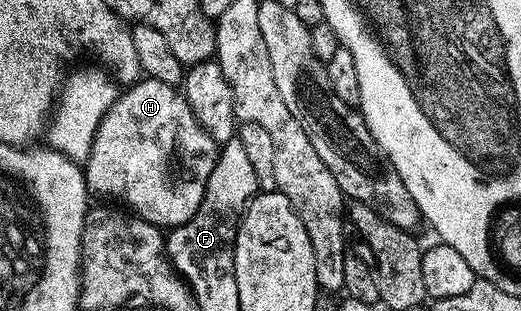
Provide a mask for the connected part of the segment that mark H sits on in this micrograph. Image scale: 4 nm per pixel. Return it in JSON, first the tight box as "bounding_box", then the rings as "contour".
{"bounding_box":[82,77,217,229],"contour":[[[144,77],[139,83],[133,83],[117,94],[114,105],[110,105],[98,125],[98,133],[94,133],[94,145],[82,170],[93,196],[113,195],[121,199],[116,201],[140,218],[161,229],[171,229],[190,221],[198,205],[202,205],[206,181],[210,181],[217,154],[217,143],[212,140],[210,133],[202,129],[202,125],[198,125],[183,94],[171,83]]]}

